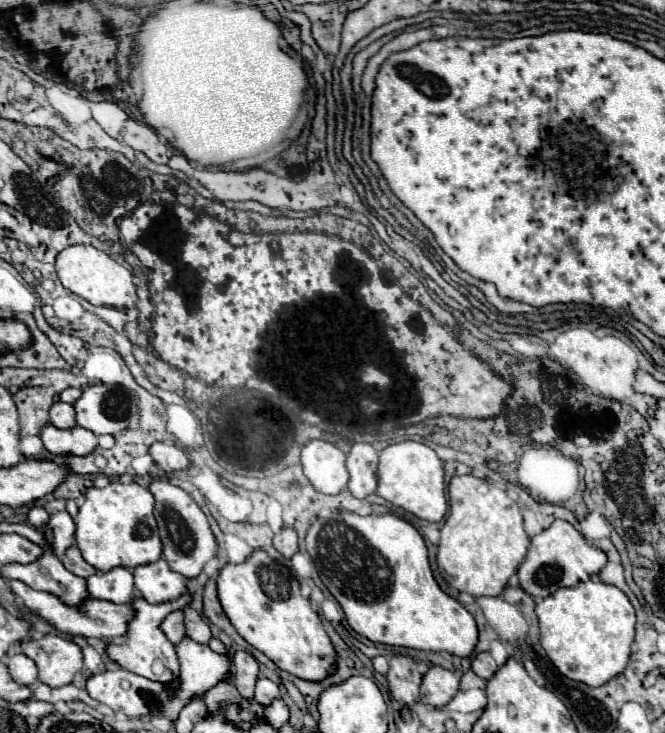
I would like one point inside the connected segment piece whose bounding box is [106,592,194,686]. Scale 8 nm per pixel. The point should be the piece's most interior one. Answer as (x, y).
(146, 651)

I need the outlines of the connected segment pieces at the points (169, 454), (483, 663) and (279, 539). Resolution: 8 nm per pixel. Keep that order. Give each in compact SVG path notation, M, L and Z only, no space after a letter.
M156 442L150 446L150 456L154 458L154 462L164 470L164 472L178 472L178 470L186 470L190 466L188 454L170 442Z
M480 652L480 654L476 654L476 658L472 660L472 670L474 670L480 678L490 680L490 678L496 674L498 664L496 664L494 658L490 656L490 652Z
M282 528L282 532L274 536L272 544L284 558L292 558L298 552L298 536L292 528Z

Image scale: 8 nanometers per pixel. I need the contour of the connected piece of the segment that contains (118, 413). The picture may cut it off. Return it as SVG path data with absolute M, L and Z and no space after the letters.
M94 384L88 386L74 404L76 424L100 434L118 434L130 428L132 416L138 412L134 396L126 394L122 386Z

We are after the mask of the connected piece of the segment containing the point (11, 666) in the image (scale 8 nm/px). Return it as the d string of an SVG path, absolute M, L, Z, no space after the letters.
M16 654L10 656L8 660L8 670L14 678L14 682L22 684L22 686L32 686L36 682L36 666L30 658L26 658L24 654Z

